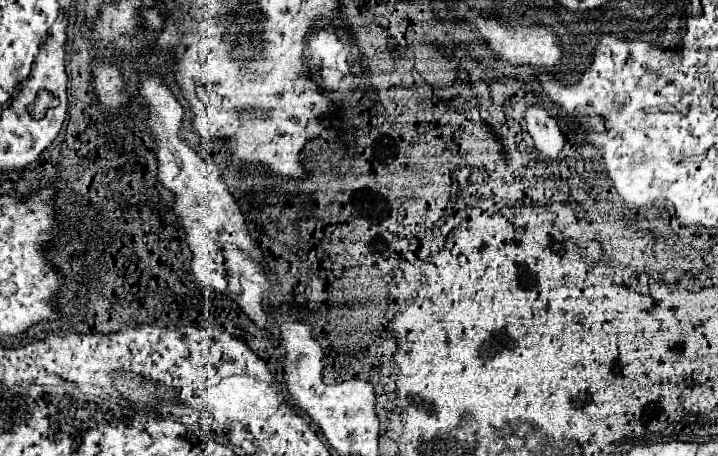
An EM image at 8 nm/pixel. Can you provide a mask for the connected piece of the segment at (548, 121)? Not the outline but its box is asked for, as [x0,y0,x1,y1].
[524,106,564,158]

